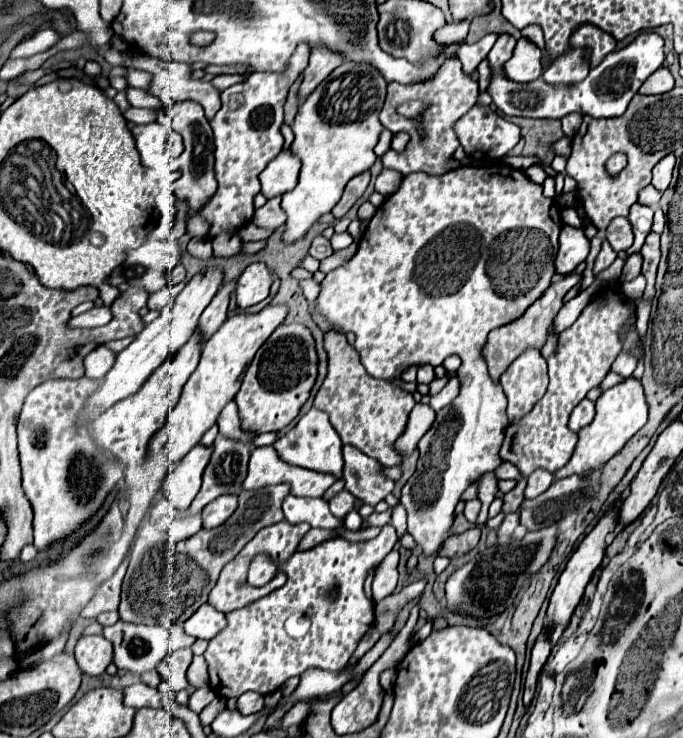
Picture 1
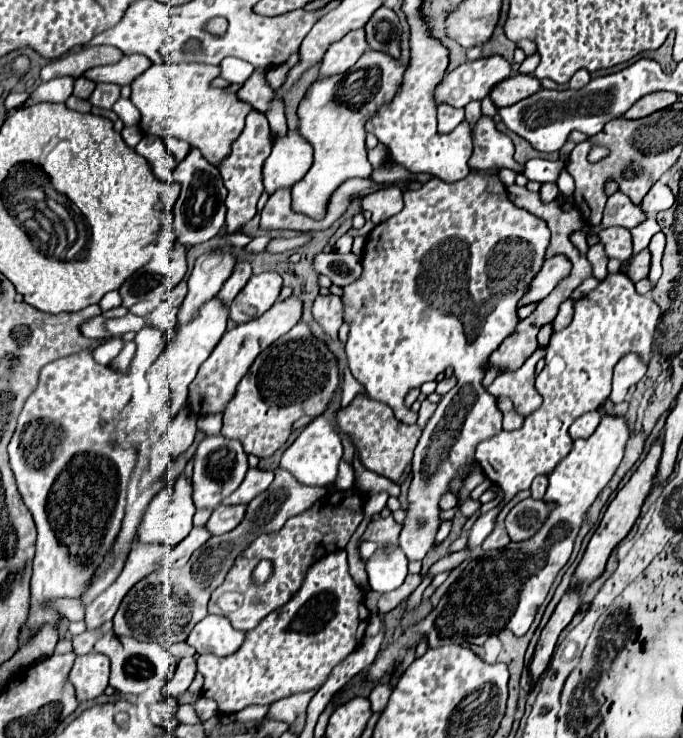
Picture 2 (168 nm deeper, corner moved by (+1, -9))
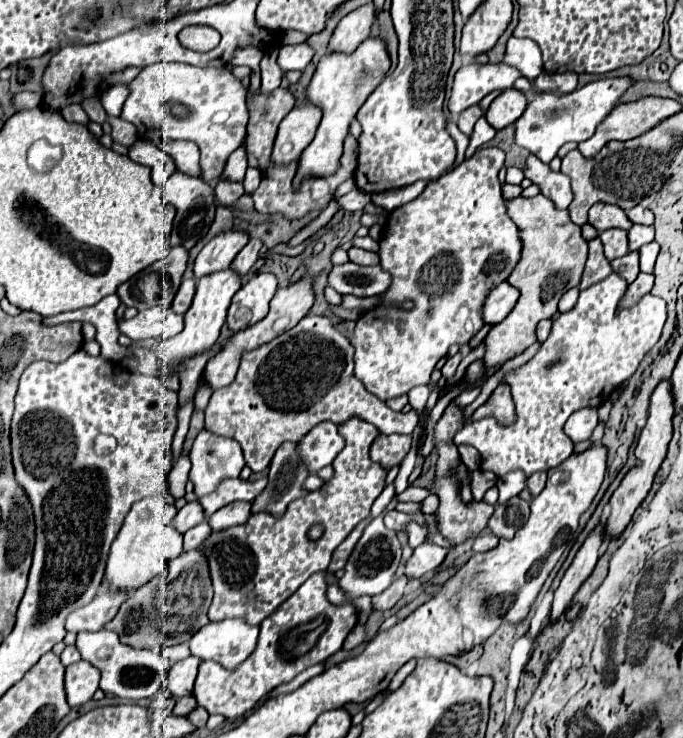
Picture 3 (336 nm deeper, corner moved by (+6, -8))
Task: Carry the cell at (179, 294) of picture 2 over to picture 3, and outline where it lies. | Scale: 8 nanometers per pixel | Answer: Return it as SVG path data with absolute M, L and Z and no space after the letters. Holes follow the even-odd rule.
M183 280L177 294L175 294L171 310L177 312L177 314L183 314L193 300L193 292L195 292L195 280Z

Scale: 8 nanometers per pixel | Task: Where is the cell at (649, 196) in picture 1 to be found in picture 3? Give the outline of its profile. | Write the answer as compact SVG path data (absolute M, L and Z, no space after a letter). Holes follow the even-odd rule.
M597 202L589 212L589 222L597 232L609 230L609 228L623 228L629 230L633 222L629 222L625 210L621 210L615 204L601 204Z

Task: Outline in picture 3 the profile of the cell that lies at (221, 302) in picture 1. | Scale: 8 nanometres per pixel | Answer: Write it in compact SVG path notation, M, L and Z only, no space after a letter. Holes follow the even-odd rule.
M253 238L253 240L249 240L247 246L237 254L237 258L235 258L233 264L231 264L231 270L233 270L239 278L243 278L243 276L251 270L251 266L255 264L255 260L257 260L257 256L259 256L261 246L263 246L263 242L257 240L257 238Z

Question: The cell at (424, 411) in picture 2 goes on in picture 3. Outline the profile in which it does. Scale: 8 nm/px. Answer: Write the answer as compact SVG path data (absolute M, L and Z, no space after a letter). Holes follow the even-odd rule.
M307 314L297 326L259 346L255 352L247 352L241 358L241 366L233 384L213 392L211 402L205 410L205 428L213 434L235 438L241 444L247 466L253 472L261 472L263 468L267 468L281 442L297 442L305 432L309 432L309 428L313 428L321 420L333 420L335 424L339 424L349 416L361 416L385 434L411 434L415 430L415 424L419 422L417 410L393 412L377 396L369 394L361 380L357 380L353 374L353 346L349 338L335 330L329 318Z

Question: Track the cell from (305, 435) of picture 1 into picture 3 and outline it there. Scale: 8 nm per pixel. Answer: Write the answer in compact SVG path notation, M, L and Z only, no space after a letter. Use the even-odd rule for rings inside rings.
M321 422L315 428L311 428L297 444L295 450L309 470L309 474L317 474L323 466L331 464L335 456L343 450L345 440L337 432L337 426L333 422Z

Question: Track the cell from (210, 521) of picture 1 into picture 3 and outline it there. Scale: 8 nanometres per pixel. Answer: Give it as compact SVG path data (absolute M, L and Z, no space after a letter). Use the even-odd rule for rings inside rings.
M233 502L233 504L213 512L207 518L207 522L209 522L213 532L221 532L221 530L227 530L227 528L245 524L249 520L249 516L251 516L249 510L251 510L251 502Z

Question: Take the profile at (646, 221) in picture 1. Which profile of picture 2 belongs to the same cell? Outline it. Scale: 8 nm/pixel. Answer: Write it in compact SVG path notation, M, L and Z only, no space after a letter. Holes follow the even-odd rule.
M648 217L644 223L640 223L638 227L634 227L630 233L632 233L632 239L634 239L634 253L642 251L648 247L652 235L656 235L660 231L660 225L656 223L654 217Z

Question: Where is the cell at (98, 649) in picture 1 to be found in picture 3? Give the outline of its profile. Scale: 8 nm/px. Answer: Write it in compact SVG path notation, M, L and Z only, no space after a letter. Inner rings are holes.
M79 660L65 670L65 692L71 708L89 702L99 688L101 672L87 660Z

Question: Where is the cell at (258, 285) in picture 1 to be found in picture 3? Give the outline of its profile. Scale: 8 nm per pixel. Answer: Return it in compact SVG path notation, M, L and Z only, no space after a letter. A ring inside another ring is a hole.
M261 272L253 276L247 284L243 284L229 306L227 326L233 332L239 332L255 322L259 322L269 312L269 302L277 292L275 274Z

